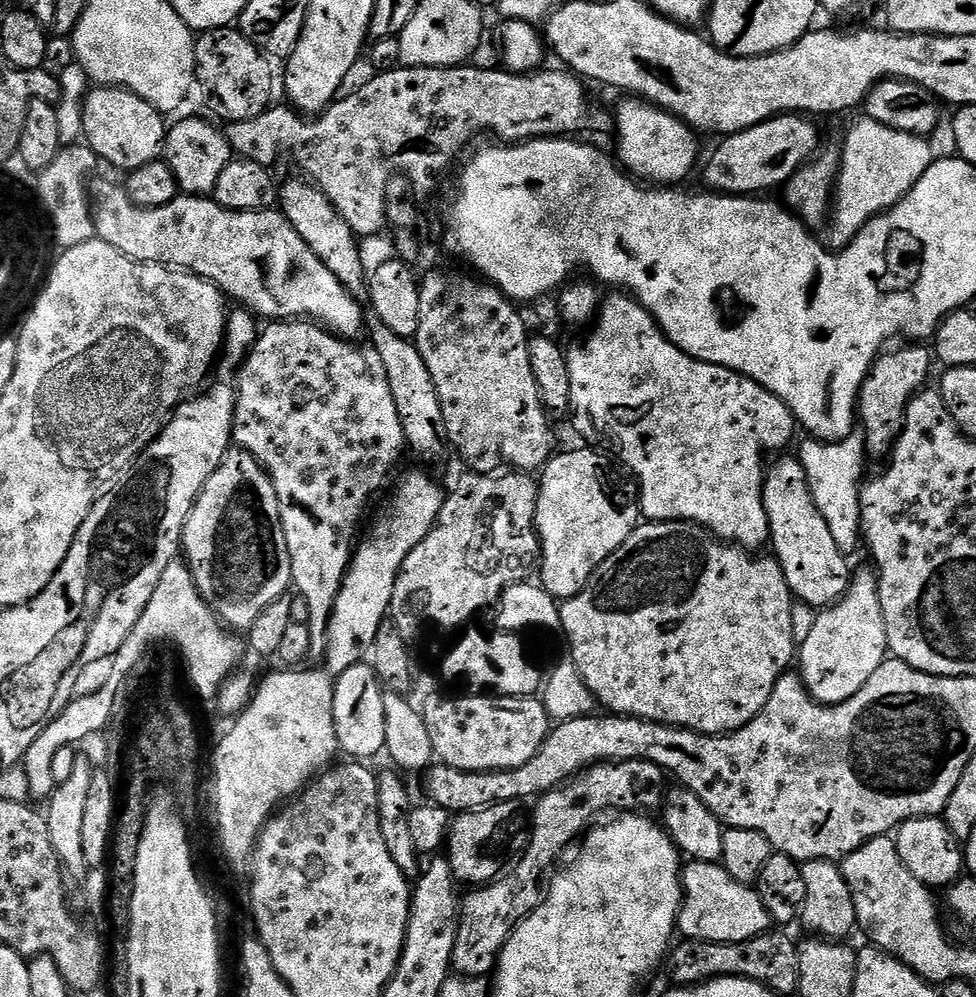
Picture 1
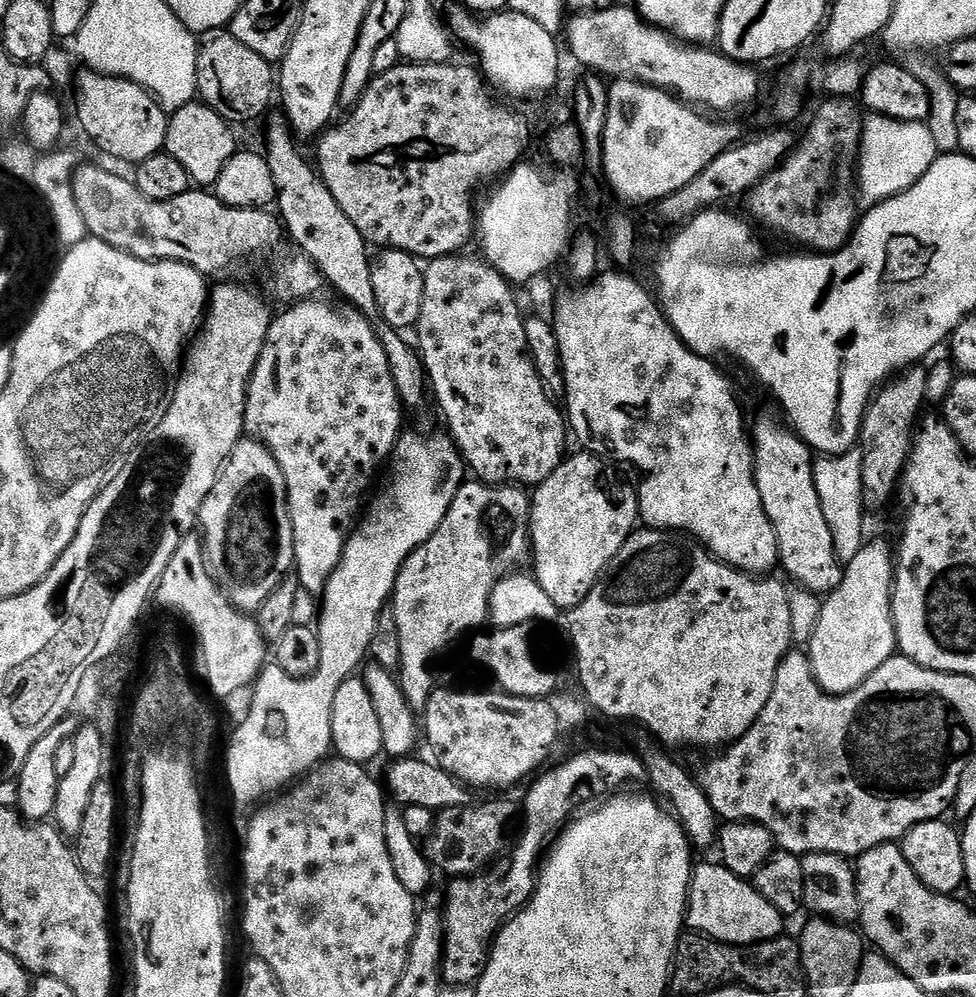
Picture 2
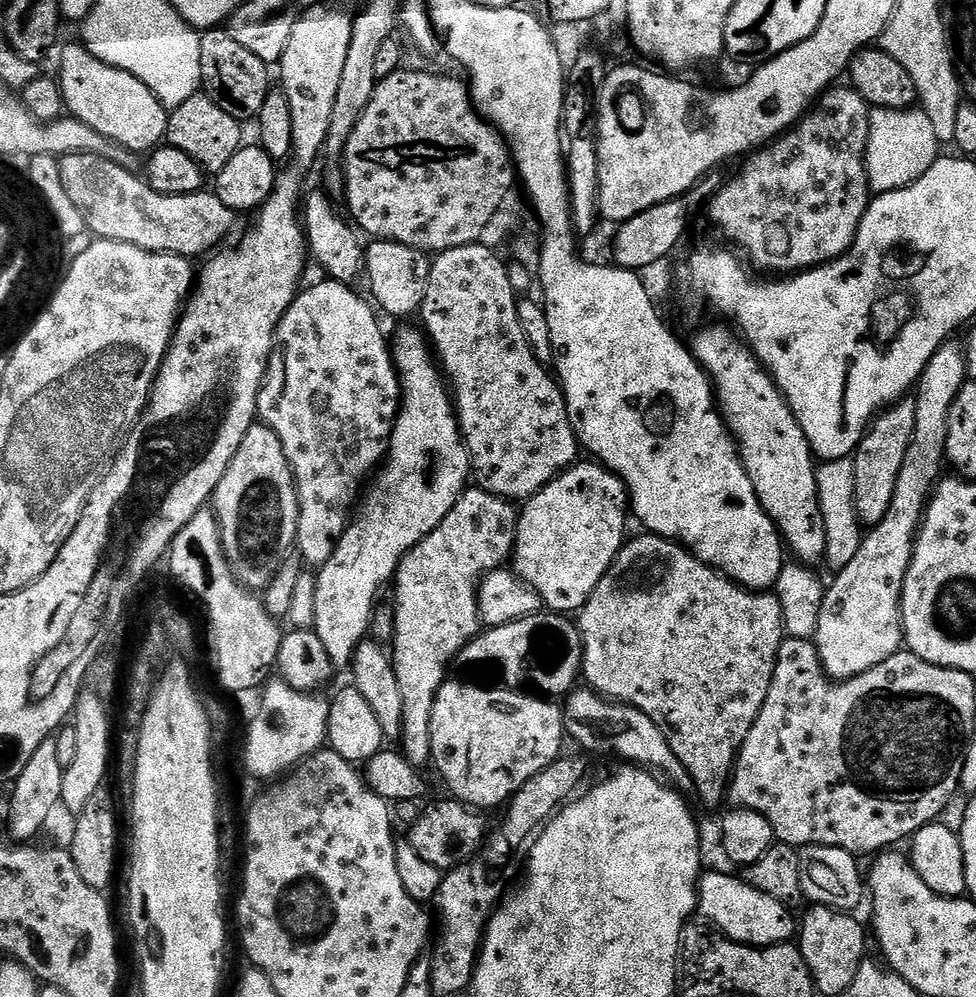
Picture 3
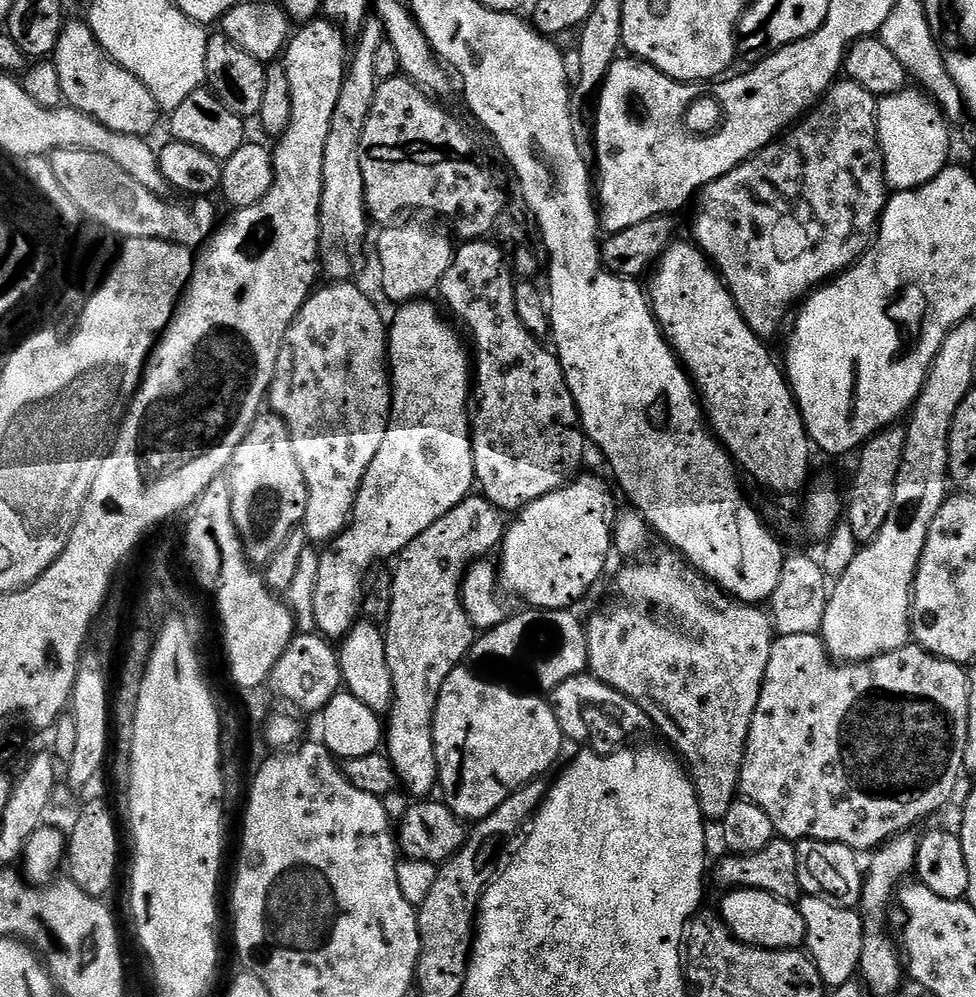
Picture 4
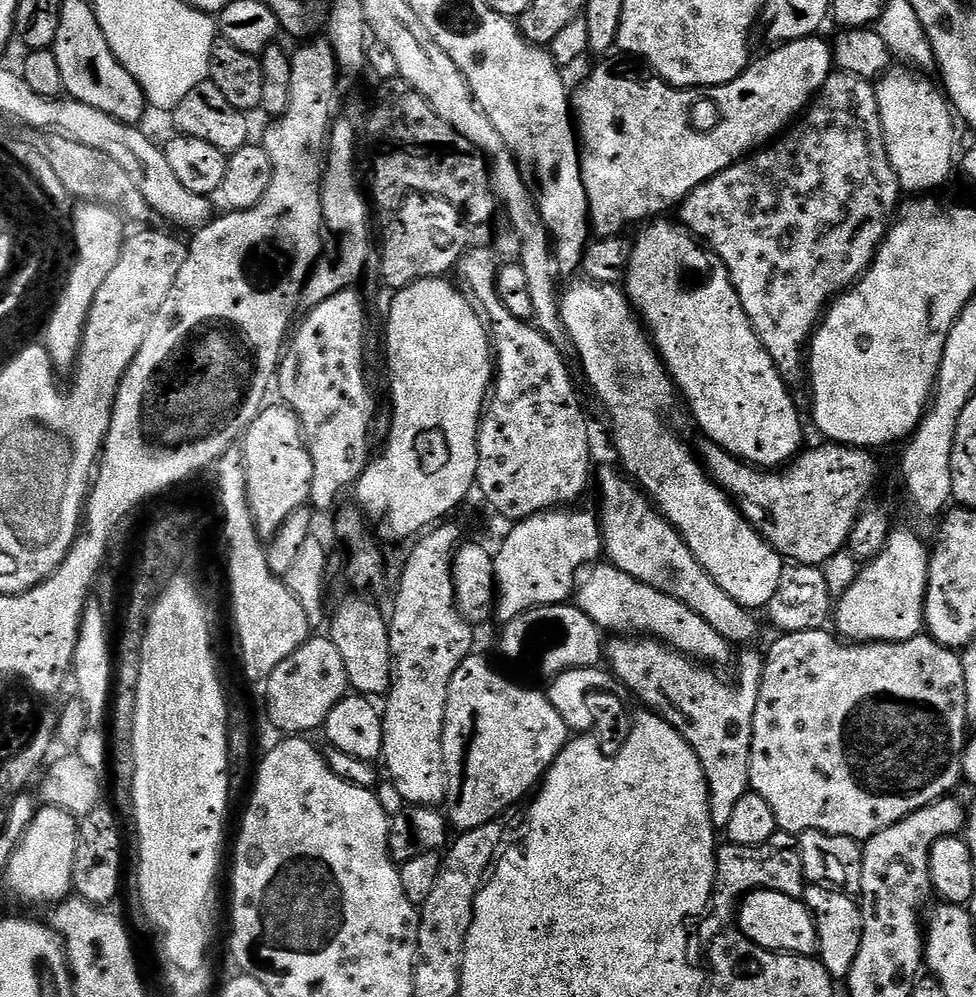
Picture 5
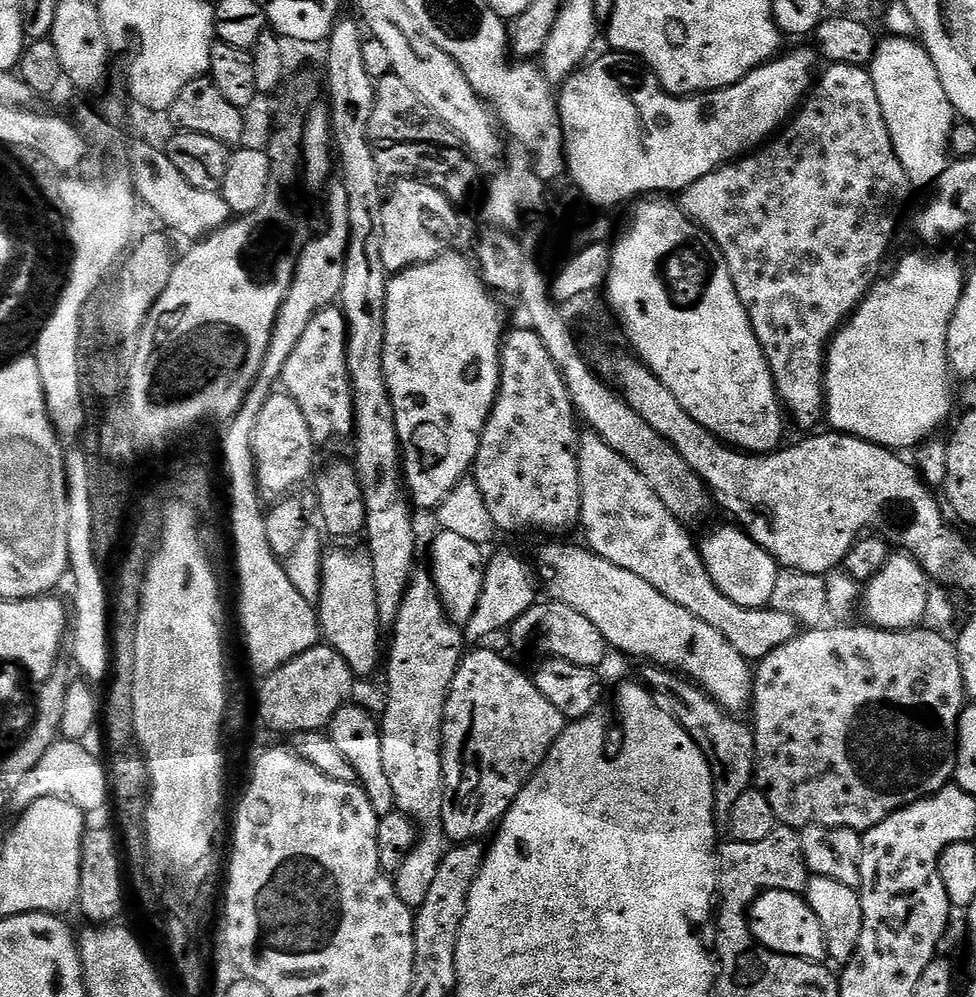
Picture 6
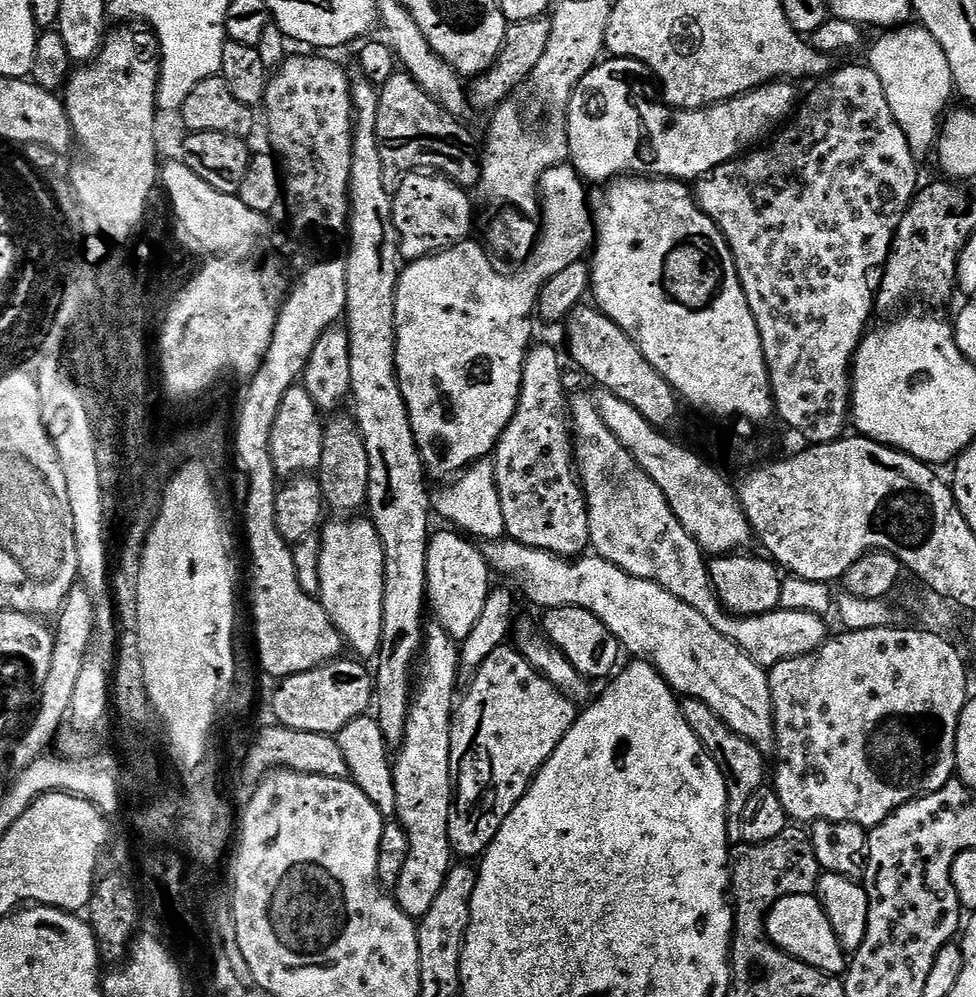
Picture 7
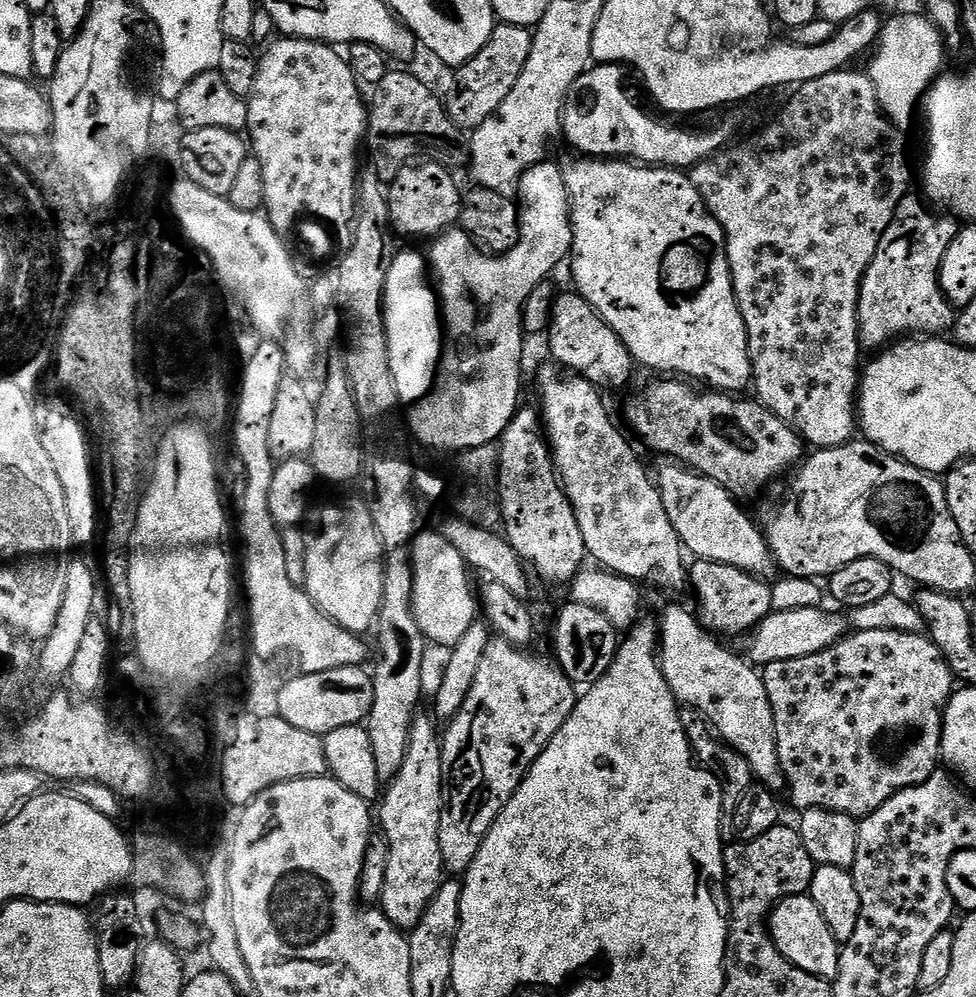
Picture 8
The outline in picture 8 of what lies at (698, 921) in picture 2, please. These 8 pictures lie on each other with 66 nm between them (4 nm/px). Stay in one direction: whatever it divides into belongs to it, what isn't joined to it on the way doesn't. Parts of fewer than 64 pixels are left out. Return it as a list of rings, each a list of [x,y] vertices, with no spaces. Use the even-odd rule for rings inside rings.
[[[811,895],[791,896],[780,901],[772,909],[766,923],[776,948],[790,963],[823,980],[835,981],[840,973],[841,945],[834,934],[830,934],[830,926],[826,926],[826,918],[822,918],[822,910],[818,910]]]

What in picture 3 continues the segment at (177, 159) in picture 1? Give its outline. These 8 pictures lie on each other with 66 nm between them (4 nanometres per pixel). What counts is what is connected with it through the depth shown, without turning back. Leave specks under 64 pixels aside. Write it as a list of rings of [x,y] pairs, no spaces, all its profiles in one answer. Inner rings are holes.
[[[197,94],[186,98],[182,106],[171,109],[166,140],[183,153],[190,154],[194,162],[204,167],[205,173],[215,174],[226,166],[226,162],[230,162],[230,158],[234,158],[236,151],[245,143],[246,137],[240,128],[243,128],[241,121],[230,118],[218,102],[206,94]]]

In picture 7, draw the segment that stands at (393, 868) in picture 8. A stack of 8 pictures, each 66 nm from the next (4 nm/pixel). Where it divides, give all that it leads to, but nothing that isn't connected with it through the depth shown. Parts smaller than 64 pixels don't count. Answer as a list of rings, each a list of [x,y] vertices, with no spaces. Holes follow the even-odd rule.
[[[429,624],[429,628],[427,625],[422,632],[422,663],[410,692],[404,736],[398,745],[400,753],[395,754],[392,764],[394,816],[408,839],[408,853],[394,885],[394,899],[396,905],[413,918],[422,917],[426,910],[430,910],[454,860],[454,853],[448,845],[448,815],[454,787],[448,759],[460,650],[457,641],[439,624]]]

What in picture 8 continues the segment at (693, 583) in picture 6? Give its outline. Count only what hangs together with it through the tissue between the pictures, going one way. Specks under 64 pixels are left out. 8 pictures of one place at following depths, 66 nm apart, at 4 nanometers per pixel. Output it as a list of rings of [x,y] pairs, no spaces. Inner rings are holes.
[[[544,372],[540,376],[540,404],[539,411],[542,413],[542,424],[546,429],[546,439],[552,454],[552,462],[556,466],[556,474],[560,477],[560,485],[564,488],[564,493],[568,495],[569,502],[572,503],[574,514],[578,518],[578,530],[582,530],[582,542],[586,542],[586,550],[588,556],[591,557],[601,569],[613,572],[615,576],[624,576],[628,580],[643,582],[643,580],[652,579],[656,583],[661,584],[664,588],[680,588],[689,583],[690,568],[686,563],[684,565],[684,556],[686,557],[686,549],[680,543],[678,534],[674,530],[674,526],[670,526],[670,518],[666,518],[666,510],[662,506],[662,498],[660,492],[656,489],[655,483],[650,479],[650,472],[647,472],[642,465],[636,461],[636,452],[628,445],[628,440],[622,433],[616,429],[614,421],[608,417],[608,412],[604,409],[604,400],[601,389],[584,380],[575,374],[560,374],[564,376],[555,376],[552,372]],[[823,607],[807,608],[806,610],[786,610],[774,612],[761,620],[752,629],[748,640],[746,656],[753,665],[763,666],[770,662],[786,662],[790,658],[806,658],[810,654],[818,654],[831,644],[836,644],[846,635],[846,620],[835,616],[832,612],[824,612]]]

